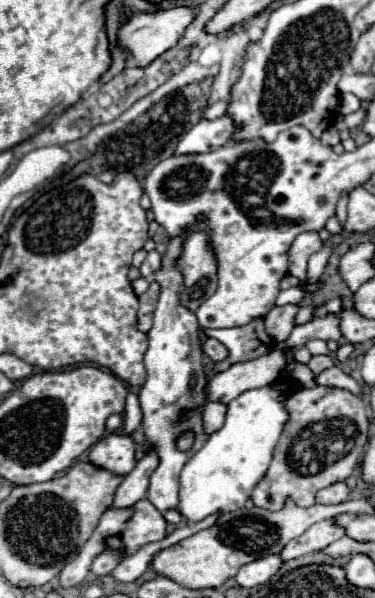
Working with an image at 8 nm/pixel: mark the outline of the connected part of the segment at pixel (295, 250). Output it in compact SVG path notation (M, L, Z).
M301 233L289 249L289 273L303 281L309 255L319 251L321 247L323 247L323 241L319 243L319 233Z

